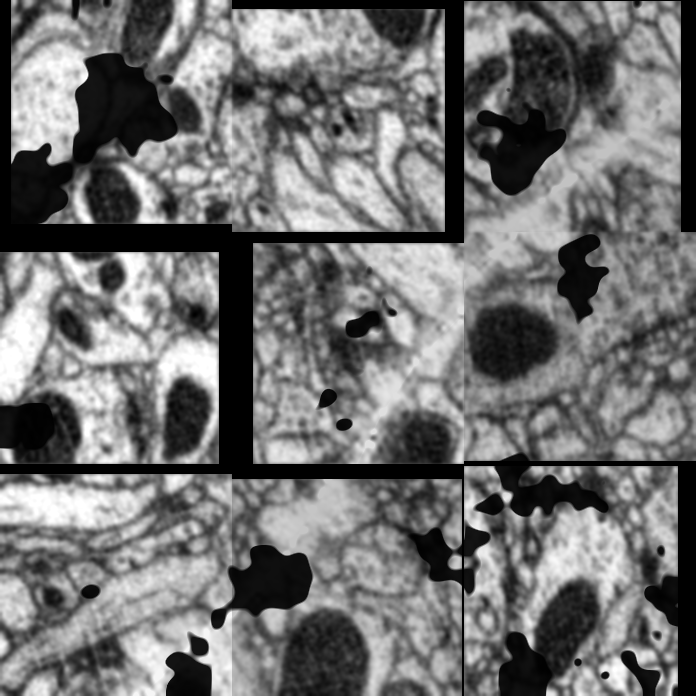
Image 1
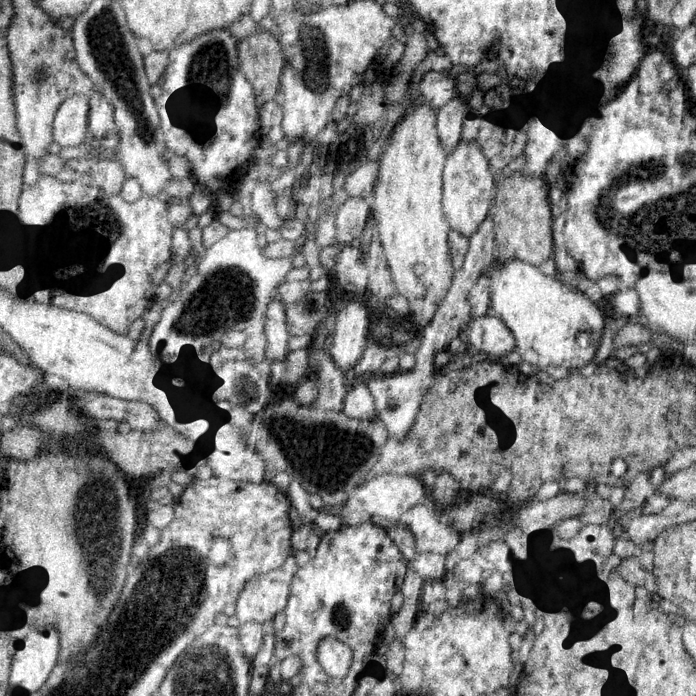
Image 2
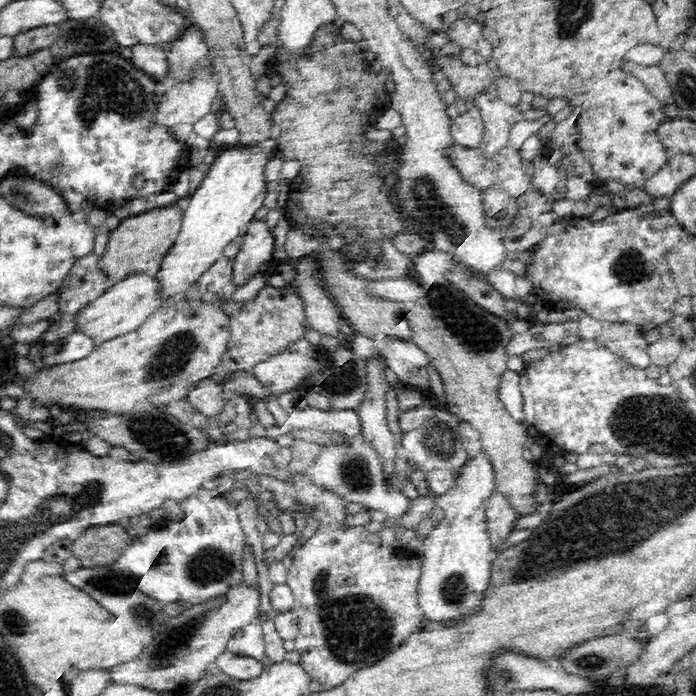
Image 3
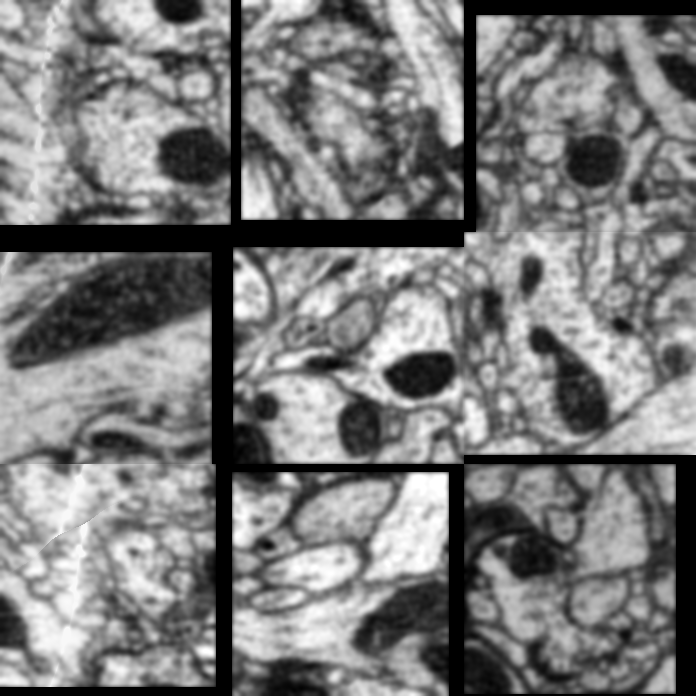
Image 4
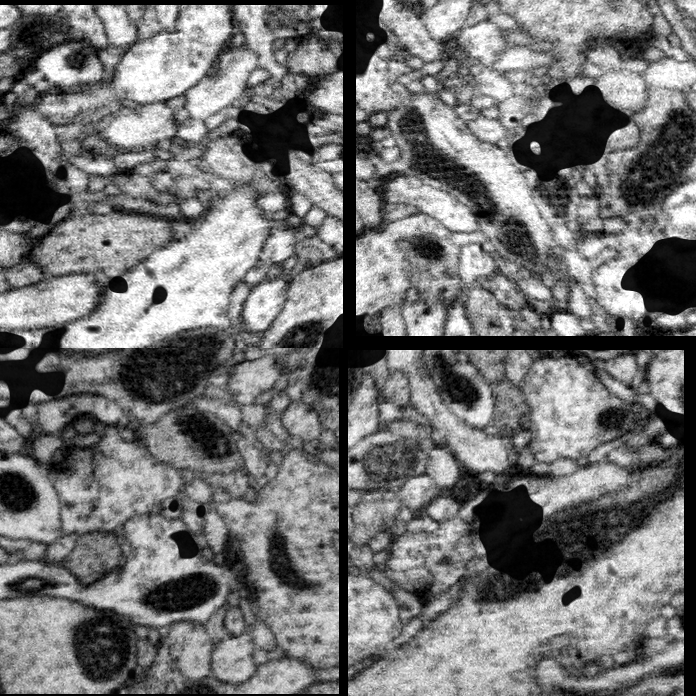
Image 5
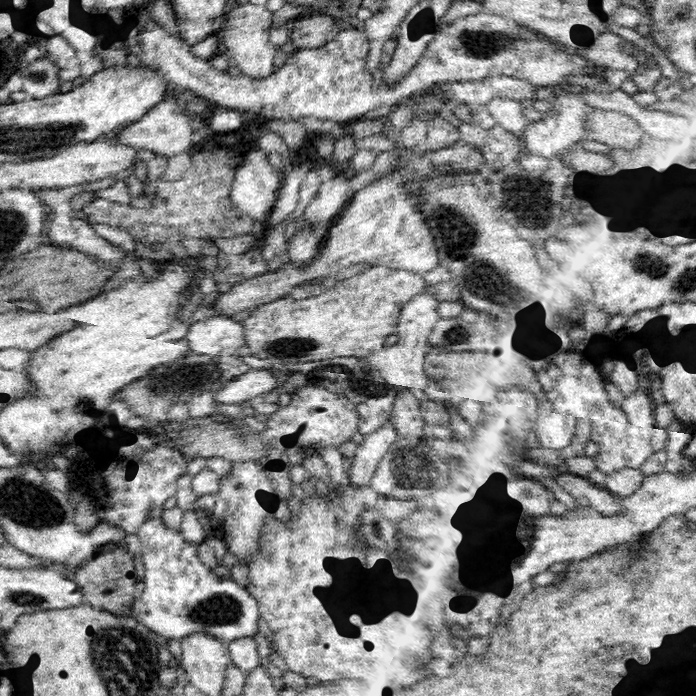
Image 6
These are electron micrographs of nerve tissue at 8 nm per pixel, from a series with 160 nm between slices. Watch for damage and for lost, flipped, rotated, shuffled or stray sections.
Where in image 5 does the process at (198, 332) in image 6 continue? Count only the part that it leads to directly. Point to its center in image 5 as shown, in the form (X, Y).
(264, 305)

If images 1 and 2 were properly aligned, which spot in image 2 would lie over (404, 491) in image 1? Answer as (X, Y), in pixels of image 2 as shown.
(319, 490)

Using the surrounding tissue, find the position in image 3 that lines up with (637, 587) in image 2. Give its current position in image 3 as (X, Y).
(477, 12)

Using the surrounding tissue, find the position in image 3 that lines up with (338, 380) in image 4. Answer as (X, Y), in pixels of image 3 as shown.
(92, 603)

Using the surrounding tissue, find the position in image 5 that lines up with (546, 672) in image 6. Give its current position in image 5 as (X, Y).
(497, 663)

